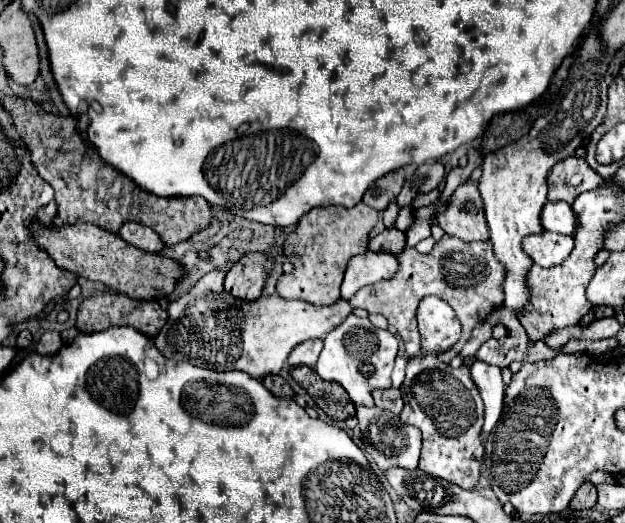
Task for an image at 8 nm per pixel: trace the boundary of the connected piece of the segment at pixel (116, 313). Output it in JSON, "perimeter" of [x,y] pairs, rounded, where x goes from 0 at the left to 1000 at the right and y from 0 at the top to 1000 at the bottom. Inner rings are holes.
{"perimeter":[[[152,558],[146,570],[133,574],[123,600],[123,623],[130,635],[158,635],[174,623],[213,623],[238,646],[248,646],[254,627],[267,616],[267,597],[261,600],[251,574],[213,574],[194,558]]]}

